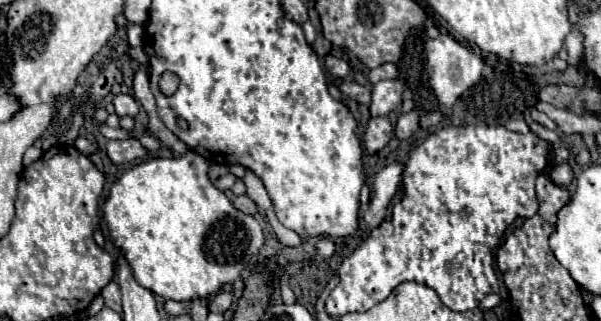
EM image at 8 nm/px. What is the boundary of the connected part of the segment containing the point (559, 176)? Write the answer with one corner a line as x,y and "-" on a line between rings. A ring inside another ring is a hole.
565,162
565,164
555,166
555,168
551,170
549,178
551,178
555,184
559,184
559,186
569,186
571,180
573,180
573,170
571,170
571,166

